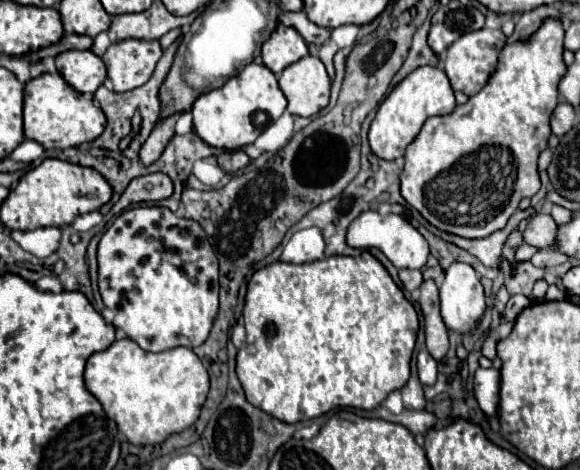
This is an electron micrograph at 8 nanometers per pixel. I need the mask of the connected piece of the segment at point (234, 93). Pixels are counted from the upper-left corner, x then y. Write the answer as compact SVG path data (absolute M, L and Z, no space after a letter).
M262 63L246 65L238 77L230 77L222 87L200 95L192 105L196 135L216 149L242 149L258 139L258 135L276 121L286 109L286 97L278 87L276 75Z

